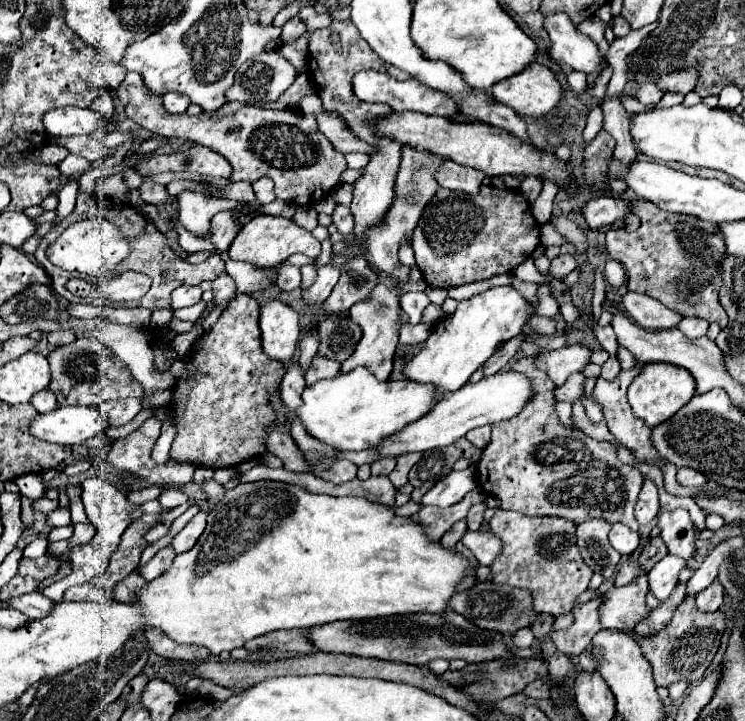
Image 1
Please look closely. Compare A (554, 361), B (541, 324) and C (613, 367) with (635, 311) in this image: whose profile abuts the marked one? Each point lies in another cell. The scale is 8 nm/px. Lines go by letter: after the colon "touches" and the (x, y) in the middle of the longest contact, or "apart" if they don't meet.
A: apart
B: apart
C: apart

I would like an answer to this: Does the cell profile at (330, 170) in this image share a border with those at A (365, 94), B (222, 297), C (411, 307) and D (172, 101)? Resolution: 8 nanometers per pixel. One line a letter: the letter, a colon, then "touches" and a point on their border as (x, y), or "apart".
A: apart
B: apart
C: apart
D: touches (167, 110)

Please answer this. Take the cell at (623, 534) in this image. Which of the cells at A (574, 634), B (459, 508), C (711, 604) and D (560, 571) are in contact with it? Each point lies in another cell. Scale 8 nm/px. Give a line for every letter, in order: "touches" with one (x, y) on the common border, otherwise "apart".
A: apart
B: apart
C: apart
D: apart

